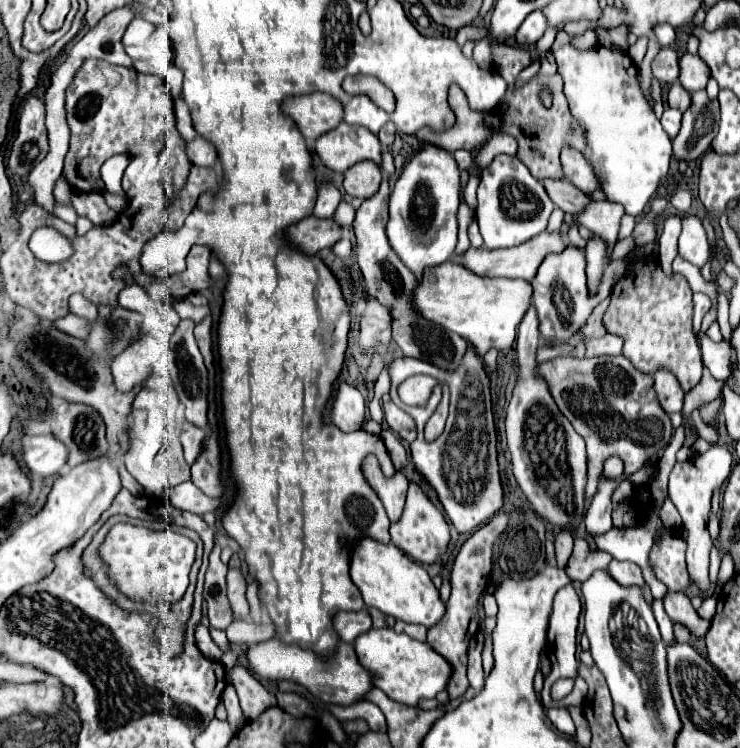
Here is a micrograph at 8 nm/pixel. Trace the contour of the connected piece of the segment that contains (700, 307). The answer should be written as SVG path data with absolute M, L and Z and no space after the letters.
M693 294L693 302L695 302L695 316L693 316L693 326L695 326L695 332L699 332L701 328L701 318L705 316L705 312L711 308L711 298L707 294Z

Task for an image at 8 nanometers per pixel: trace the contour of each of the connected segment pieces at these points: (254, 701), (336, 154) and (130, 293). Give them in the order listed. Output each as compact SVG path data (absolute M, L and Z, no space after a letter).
M235 666L231 672L231 682L239 694L241 710L245 720L255 720L261 712L277 704L277 698L243 666Z
M345 122L335 126L331 132L325 132L317 140L315 152L321 162L335 172L345 172L361 160L381 164L379 138L363 126L349 126Z
M133 284L131 288L125 288L119 294L119 306L133 310L133 312L145 312L151 306L151 298L147 296L147 292L143 288Z

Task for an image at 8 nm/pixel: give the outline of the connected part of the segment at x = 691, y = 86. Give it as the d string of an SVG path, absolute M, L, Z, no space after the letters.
M685 54L685 56L681 56L679 66L681 66L679 82L687 92L697 92L707 86L711 72L709 72L709 66L699 56Z

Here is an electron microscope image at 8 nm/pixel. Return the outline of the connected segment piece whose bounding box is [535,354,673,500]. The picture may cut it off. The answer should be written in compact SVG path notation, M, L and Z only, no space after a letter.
M599 356L599 358L553 358L549 362L539 364L539 368L535 370L549 386L549 392L555 400L555 404L559 404L559 410L563 412L563 416L573 424L573 428L577 430L577 434L583 436L585 444L587 444L587 484L585 484L585 500L591 498L593 490L597 488L597 478L603 472L603 462L609 456L619 456L623 458L625 464L625 474L637 472L639 468L643 468L643 464L655 456L655 452L663 452L665 446L669 444L671 436L673 436L673 428L669 422L669 416L661 410L661 406L657 404L655 392L653 392L653 376L643 376L641 372L637 372L637 368L633 368L633 364L625 358L625 356Z

